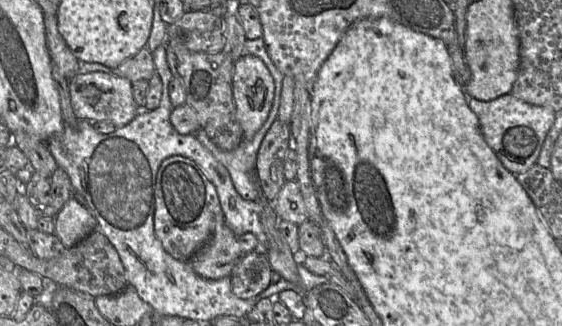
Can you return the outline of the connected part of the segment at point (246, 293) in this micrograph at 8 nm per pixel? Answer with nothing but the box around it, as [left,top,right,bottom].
[231,249,272,300]

